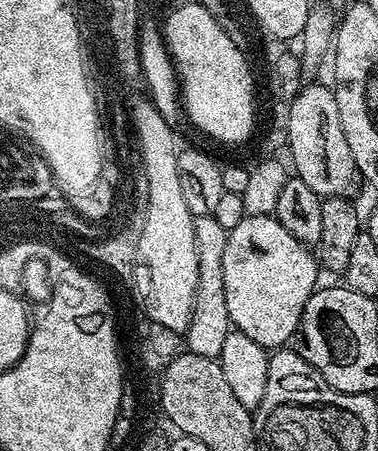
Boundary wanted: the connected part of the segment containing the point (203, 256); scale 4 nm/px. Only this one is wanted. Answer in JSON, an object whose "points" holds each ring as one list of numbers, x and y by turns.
{"points":[[214,215,195,217,193,239,197,239,197,259,199,260,199,282,195,292,195,302,185,334,186,352,202,357,219,358,225,335,233,331,229,319,229,307,225,307,225,283,223,282,223,260,228,229,217,223]]}

